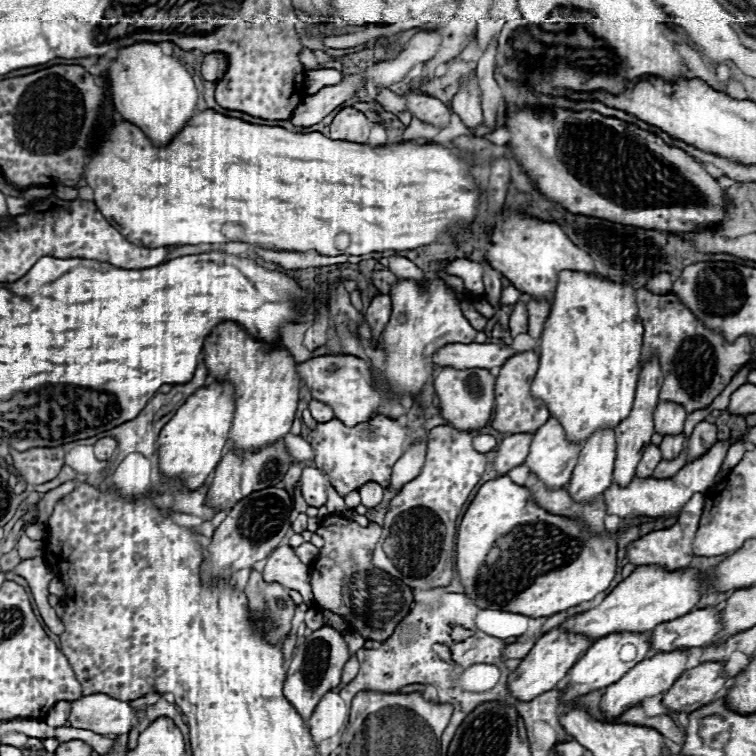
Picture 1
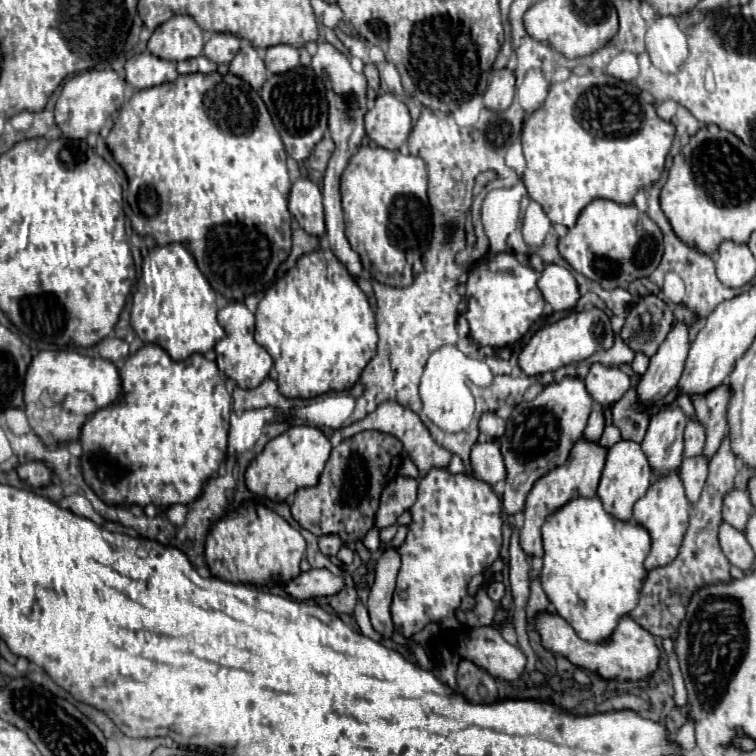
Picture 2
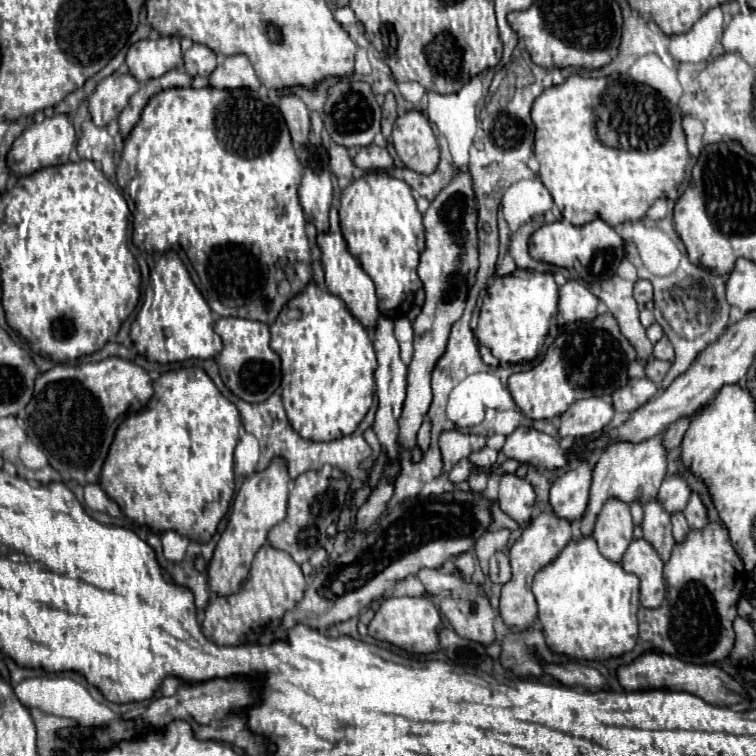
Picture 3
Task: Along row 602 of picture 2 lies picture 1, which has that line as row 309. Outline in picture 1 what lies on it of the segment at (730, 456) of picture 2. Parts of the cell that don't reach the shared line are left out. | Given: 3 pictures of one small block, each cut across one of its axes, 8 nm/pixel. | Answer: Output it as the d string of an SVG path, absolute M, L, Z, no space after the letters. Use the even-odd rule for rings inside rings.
M640 288L636 290L636 304L638 318L644 324L642 364L656 358L668 370L660 388L660 402L676 402L688 414L704 410L730 384L732 376L752 360L752 340L748 336L740 336L734 344L728 344L718 332L700 324L672 292L658 296Z

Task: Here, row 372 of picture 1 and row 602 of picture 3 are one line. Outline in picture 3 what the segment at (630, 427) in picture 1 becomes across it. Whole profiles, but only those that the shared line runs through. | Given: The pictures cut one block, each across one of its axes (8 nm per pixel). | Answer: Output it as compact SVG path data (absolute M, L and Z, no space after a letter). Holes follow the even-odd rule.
M644 538L634 540L622 558L622 568L640 578L640 604L644 608L658 608L664 602L662 566L660 556L656 556L656 550Z

